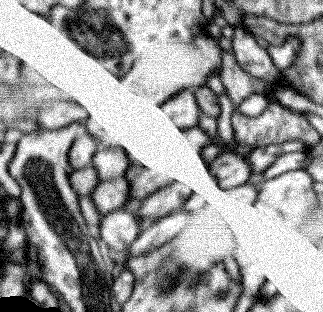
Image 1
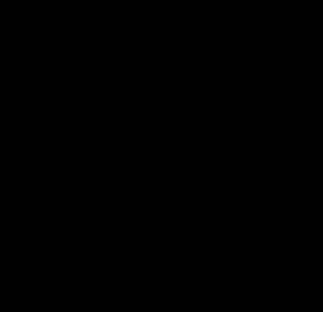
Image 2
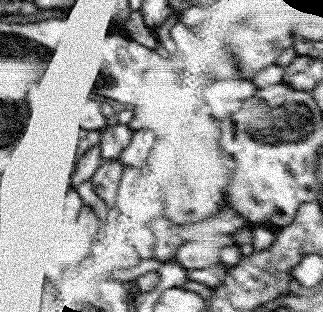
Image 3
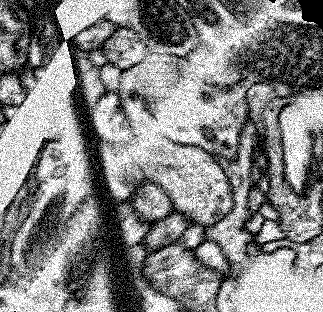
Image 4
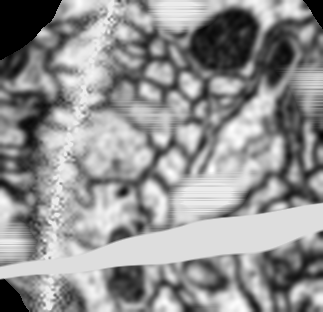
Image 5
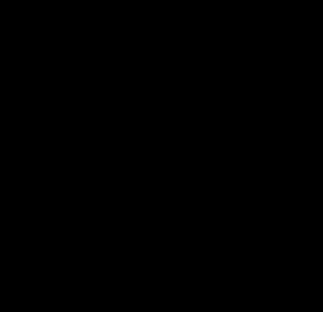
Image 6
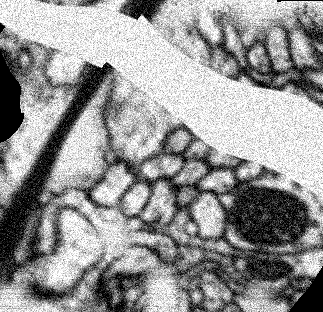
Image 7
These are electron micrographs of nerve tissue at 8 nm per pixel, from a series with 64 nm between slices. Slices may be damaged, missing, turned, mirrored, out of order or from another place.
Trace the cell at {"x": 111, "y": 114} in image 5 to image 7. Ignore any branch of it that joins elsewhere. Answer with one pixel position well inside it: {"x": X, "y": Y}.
{"x": 139, "y": 123}

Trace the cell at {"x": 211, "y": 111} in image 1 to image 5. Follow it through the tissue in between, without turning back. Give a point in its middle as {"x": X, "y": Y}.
{"x": 123, "y": 91}

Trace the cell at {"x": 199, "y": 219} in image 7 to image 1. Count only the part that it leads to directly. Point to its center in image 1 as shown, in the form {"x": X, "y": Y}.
{"x": 123, "y": 288}

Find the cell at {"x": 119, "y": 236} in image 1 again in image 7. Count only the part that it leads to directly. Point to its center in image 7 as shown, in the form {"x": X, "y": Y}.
{"x": 219, "y": 181}

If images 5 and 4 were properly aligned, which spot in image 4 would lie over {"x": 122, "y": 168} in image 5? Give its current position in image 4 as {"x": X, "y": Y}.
{"x": 173, "y": 155}

